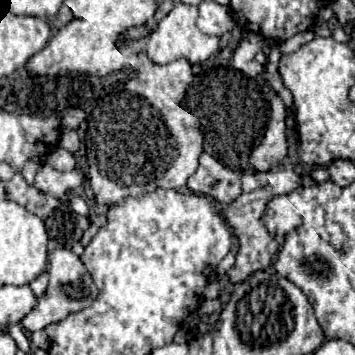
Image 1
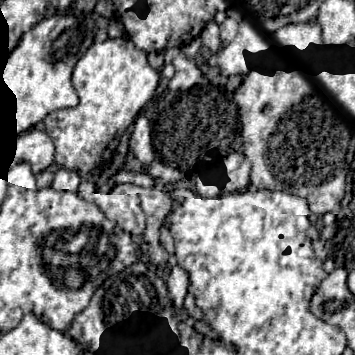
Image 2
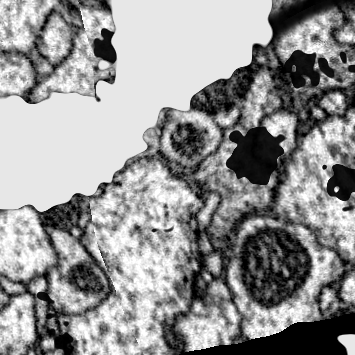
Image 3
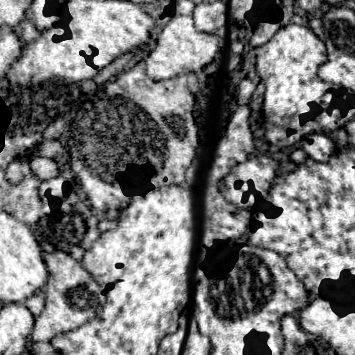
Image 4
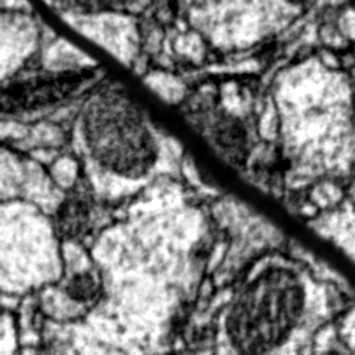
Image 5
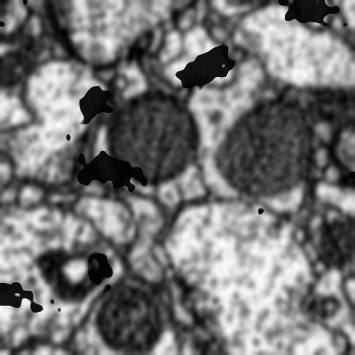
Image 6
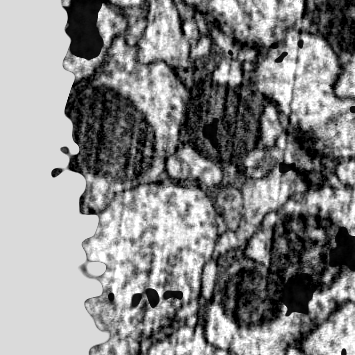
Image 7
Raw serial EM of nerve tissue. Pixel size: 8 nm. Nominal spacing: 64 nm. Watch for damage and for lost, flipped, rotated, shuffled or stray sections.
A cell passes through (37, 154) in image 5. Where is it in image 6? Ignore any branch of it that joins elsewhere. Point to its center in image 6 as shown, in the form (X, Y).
(333, 175)

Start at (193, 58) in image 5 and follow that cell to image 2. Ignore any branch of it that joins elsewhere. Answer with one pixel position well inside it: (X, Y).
(228, 29)

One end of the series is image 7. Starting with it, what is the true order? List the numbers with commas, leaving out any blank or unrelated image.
7, 2, 6, 1, 4, 3, 5

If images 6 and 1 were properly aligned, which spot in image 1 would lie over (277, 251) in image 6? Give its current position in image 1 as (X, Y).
(117, 238)

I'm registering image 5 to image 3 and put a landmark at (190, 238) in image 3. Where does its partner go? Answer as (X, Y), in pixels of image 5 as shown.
(196, 276)

